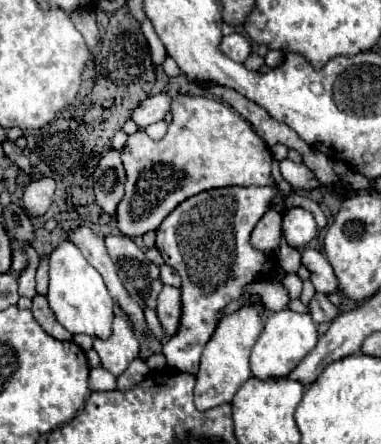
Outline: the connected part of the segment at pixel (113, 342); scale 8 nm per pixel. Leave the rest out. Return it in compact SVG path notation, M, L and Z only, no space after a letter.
M118 313L112 323L112 335L104 339L94 339L94 349L102 359L102 367L114 375L120 375L132 359L138 357L138 339L132 323L124 313Z

